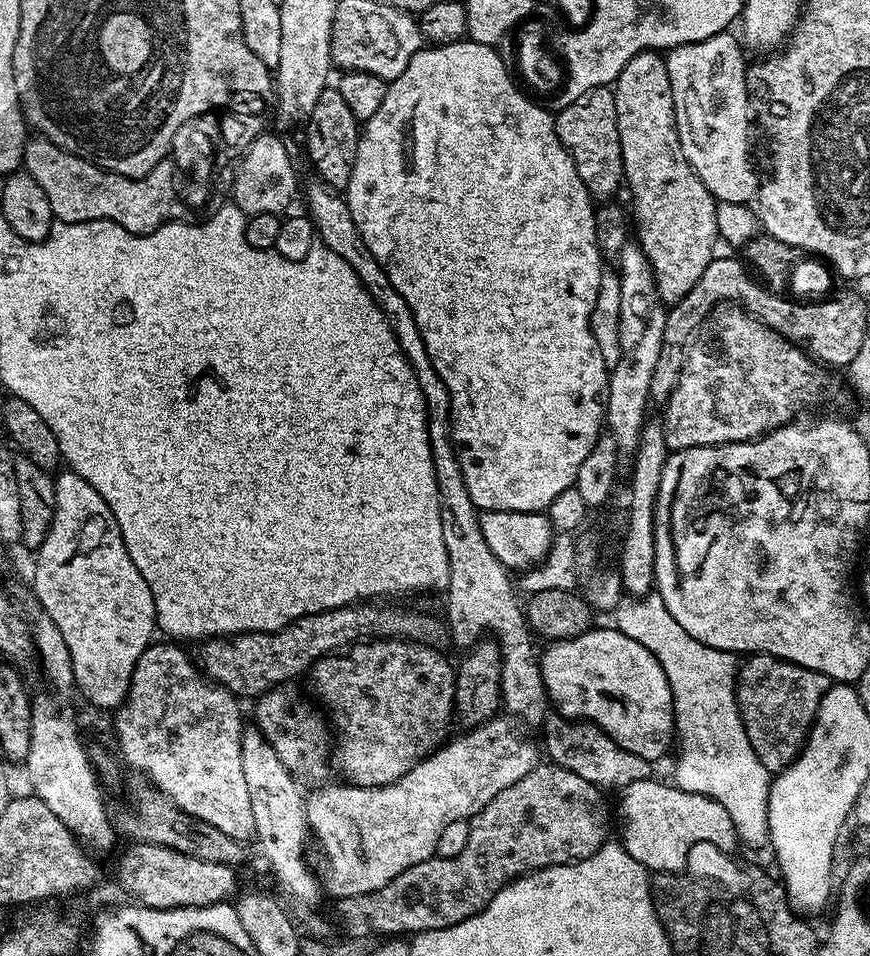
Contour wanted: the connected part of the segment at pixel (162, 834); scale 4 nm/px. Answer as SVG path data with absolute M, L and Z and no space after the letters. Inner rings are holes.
M136 778L128 796L132 799L136 812L124 812L120 817L117 815L114 827L121 837L129 836L129 841L166 846L202 862L224 863L235 868L256 854L253 845L232 839L217 827L210 826L210 822L202 822L186 814L170 797L159 792L153 784L143 778Z

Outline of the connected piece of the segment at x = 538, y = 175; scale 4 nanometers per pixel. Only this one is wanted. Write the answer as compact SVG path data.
M465 38L453 44L438 44L435 46L421 47L419 52L410 58L406 70L388 86L386 99L382 106L378 106L374 118L363 121L358 150L354 158L354 170L350 174L350 182L346 189L346 199L348 209L352 215L354 226L370 254L374 254L376 261L386 270L386 278L406 298L406 306L414 314L414 322L418 322L418 330L422 334L422 342L426 342L426 354L430 354L430 362L434 370L438 370L438 378L446 382L446 390L450 394L450 406L452 407L452 443L456 446L456 456L460 460L460 469L466 482L466 490L470 490L470 498L476 503L477 509L486 512L544 512L548 510L551 503L567 488L573 487L578 474L578 466L582 466L582 461L590 450L594 450L596 439L602 434L602 421L606 416L606 397L608 395L608 373L609 368L602 362L602 354L598 342L594 342L592 333L592 311L594 302L598 298L598 286L600 285L600 274L602 271L602 257L600 247L596 245L596 235L594 234L594 218L596 208L591 194L586 190L582 178L578 178L578 170L570 158L570 154L562 146L562 142L556 133L556 122L553 113L549 109L538 106L530 102L518 90L518 86L508 73L508 65L505 58L496 53L497 49L491 44L479 44L471 38Z

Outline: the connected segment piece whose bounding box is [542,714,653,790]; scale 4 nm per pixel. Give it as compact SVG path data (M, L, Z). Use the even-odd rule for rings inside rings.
M552 714L545 719L542 731L544 748L548 751L547 759L551 763L578 774L578 778L586 778L586 782L602 790L619 790L630 786L630 782L647 780L653 775L653 765L649 761L638 758L638 754L630 754L630 750L622 750L622 746L618 746L610 734L586 720L570 720L566 716Z

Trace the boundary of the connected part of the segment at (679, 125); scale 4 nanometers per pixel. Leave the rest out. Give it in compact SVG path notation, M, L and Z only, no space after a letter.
M725 30L706 38L702 42L680 44L667 53L666 59L668 61L668 73L670 74L670 86L674 94L674 106L676 107L676 129L678 130L678 138L682 142L682 154L686 154L686 162L690 162L690 166L696 171L698 178L706 186L706 190L710 190L710 194L715 196L719 203L738 202L739 204L748 204L755 201L758 196L758 179L756 180L756 172L752 169L751 162L748 161L748 104L750 108L748 70L746 59L744 60L745 49L742 47L741 41L737 37L736 41L731 36L732 34L731 31Z

